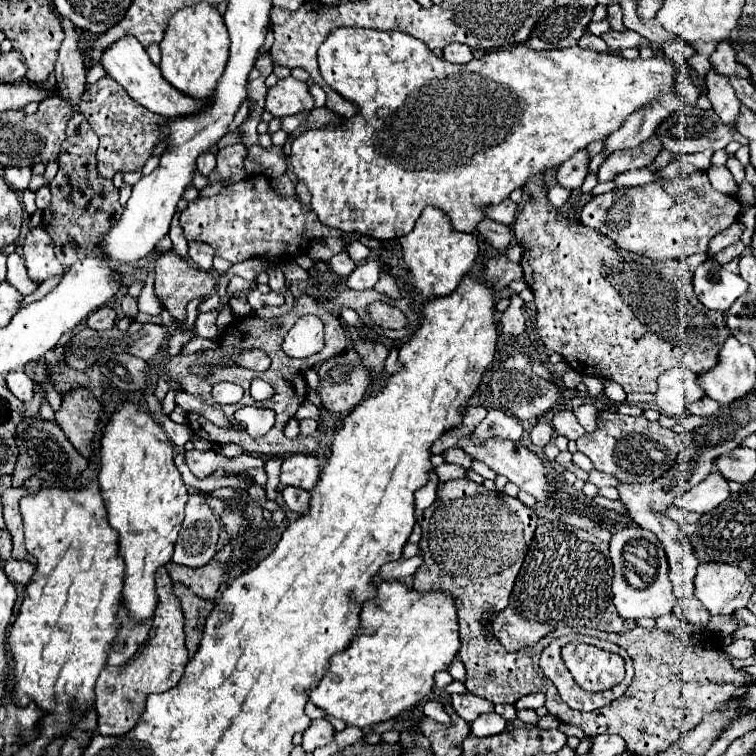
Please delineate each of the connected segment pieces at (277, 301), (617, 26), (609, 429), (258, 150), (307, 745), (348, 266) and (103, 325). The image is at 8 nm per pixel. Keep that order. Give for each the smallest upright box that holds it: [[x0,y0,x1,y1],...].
[[247,289,283,309],[608,4,625,31],[577,411,677,483],[247,145,287,179],[301,719,335,753],[329,251,359,277],[87,305,117,331]]

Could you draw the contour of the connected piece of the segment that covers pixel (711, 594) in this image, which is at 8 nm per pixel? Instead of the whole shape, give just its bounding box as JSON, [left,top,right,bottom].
[695,561,753,615]

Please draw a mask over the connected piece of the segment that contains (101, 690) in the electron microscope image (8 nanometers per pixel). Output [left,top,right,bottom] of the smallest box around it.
[97,567,189,735]

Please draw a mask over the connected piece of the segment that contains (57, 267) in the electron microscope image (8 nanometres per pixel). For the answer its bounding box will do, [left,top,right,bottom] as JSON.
[23,227,65,285]

